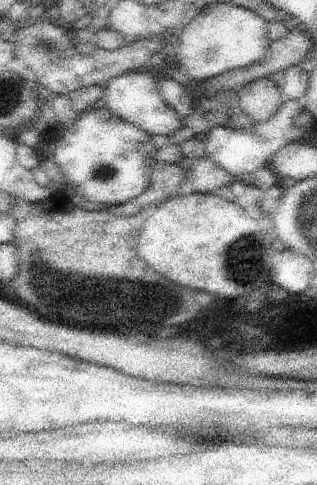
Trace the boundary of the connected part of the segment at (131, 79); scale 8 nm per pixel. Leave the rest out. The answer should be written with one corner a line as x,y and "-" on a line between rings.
149,68
131,70
131,72
125,72
121,76
111,78
107,82
107,86
105,86
105,96
103,98
105,98
105,108
109,108
111,114
115,114
121,120
141,128
149,136
155,136
155,134
171,136
177,128
183,126
183,122
177,116
177,112
161,96
159,74
155,70
149,70

